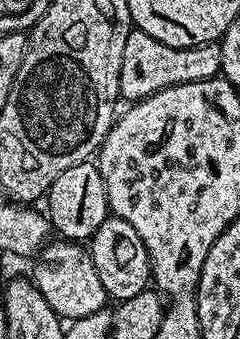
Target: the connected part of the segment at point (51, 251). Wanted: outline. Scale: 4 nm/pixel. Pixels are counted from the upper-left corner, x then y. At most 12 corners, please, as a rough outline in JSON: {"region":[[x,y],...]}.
{"region":[[48,241],[35,286],[60,320],[93,316],[109,299],[90,253]]}

